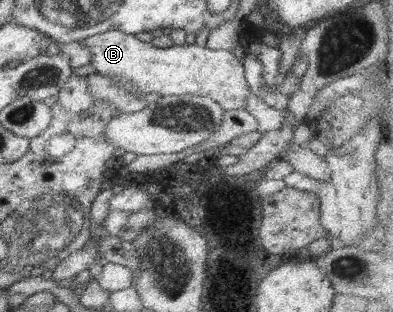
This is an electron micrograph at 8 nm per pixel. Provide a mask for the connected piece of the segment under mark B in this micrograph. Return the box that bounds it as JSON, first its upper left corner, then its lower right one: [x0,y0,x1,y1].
[82,30,251,111]

